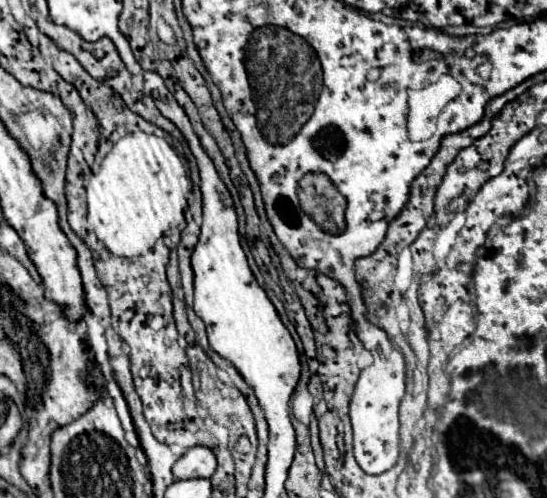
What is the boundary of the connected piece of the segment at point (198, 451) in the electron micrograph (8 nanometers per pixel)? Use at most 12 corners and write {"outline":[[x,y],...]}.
{"outline":[[209,447],[187,449],[175,479],[209,479],[217,459]]}

